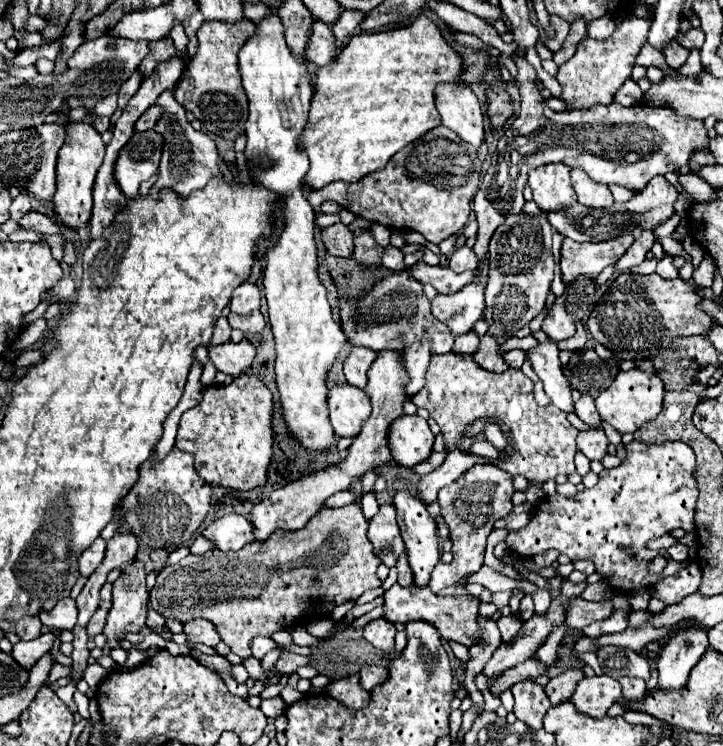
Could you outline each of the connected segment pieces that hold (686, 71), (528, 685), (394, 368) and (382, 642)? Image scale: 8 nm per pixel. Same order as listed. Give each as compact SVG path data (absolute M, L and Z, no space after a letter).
M695 49L690 51L690 55L686 63L676 70L681 75L693 75L699 74L702 71L701 61L700 61L700 50Z
M521 680L513 684L513 696L515 696L515 710L513 710L515 716L533 730L543 728L543 716L551 706L543 686L535 684L533 680Z
M383 350L383 352L377 354L375 362L371 364L371 368L367 372L369 382L365 386L365 392L371 396L373 412L363 422L363 430L359 432L359 436L349 446L347 458L333 468L321 470L313 476L305 476L301 480L289 482L287 486L283 486L279 490L273 490L267 498L263 498L259 504L253 506L253 510L249 512L247 518L251 520L251 524L255 524L255 542L267 540L277 530L299 530L299 528L303 528L311 520L311 516L315 516L319 512L321 504L329 496L333 496L335 492L347 490L365 472L369 472L375 466L381 466L381 464L391 460L389 446L387 446L387 432L389 432L391 422L403 414L403 402L407 400L407 392L403 392L403 388L407 386L407 372L403 372L403 360L399 360L399 356L403 356L403 350Z
M385 618L371 620L371 622L365 626L365 630L363 630L367 642L371 642L377 650L381 650L381 652L385 652L385 654L393 652L395 632L397 632L397 630L395 630L395 624L387 622Z

